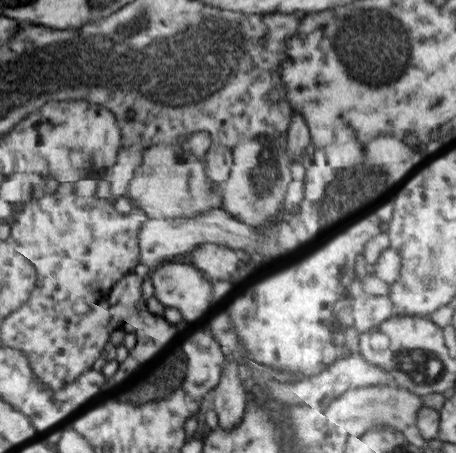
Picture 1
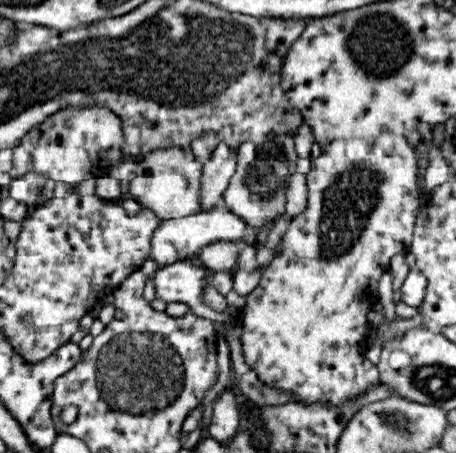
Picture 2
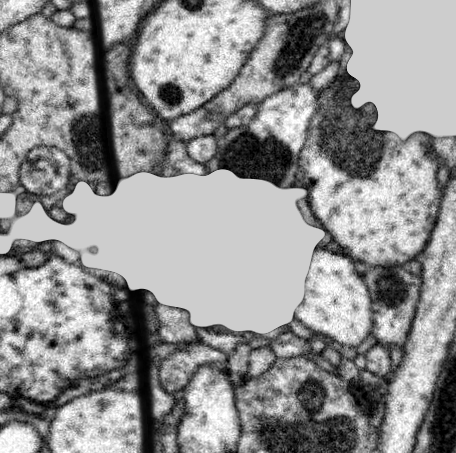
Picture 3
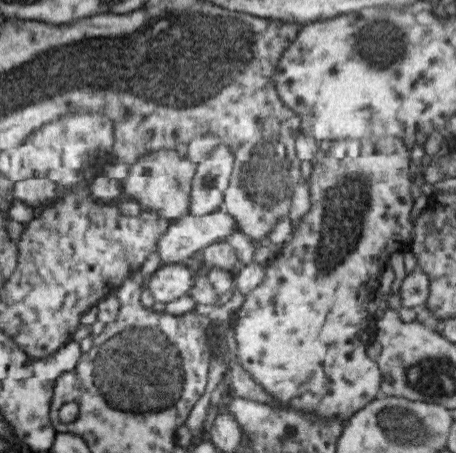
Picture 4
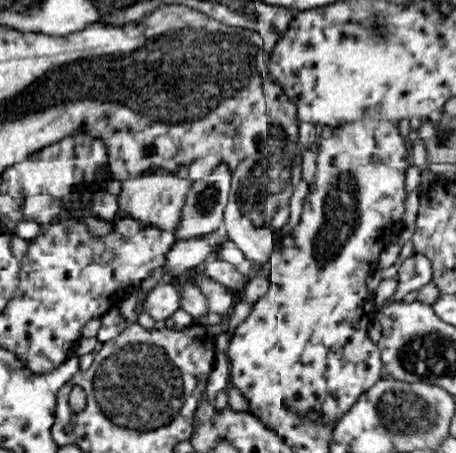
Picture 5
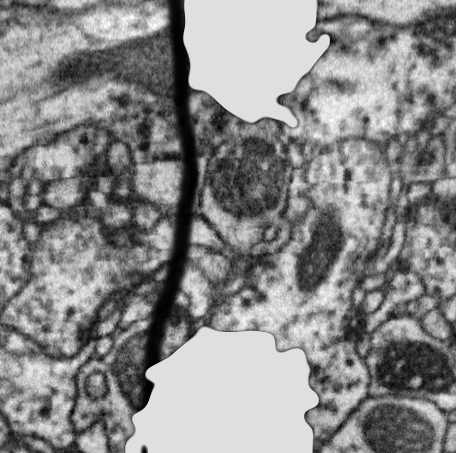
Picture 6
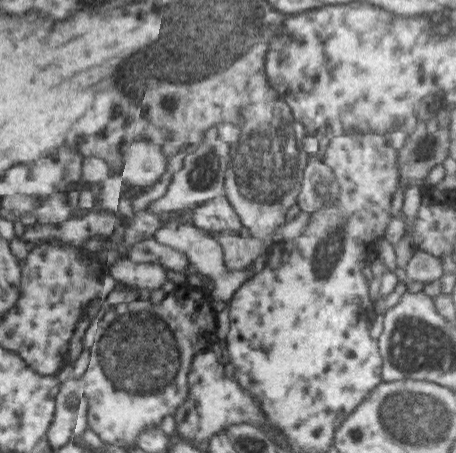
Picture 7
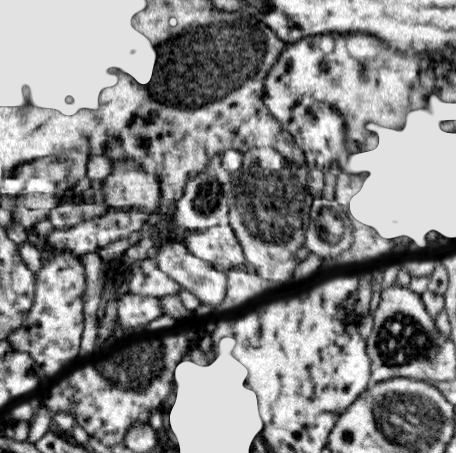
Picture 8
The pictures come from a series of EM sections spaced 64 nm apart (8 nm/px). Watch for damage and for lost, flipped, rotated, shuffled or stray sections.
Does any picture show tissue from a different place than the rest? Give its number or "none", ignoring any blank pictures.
3

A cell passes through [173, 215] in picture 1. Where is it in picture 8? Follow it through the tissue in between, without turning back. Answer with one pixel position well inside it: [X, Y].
[127, 187]

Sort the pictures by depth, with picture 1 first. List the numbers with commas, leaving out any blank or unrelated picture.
1, 2, 4, 5, 6, 7, 8

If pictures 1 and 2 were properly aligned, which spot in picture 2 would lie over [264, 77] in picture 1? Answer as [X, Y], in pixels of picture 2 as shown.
[273, 78]

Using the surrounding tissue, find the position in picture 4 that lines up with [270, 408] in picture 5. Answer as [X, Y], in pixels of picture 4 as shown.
[270, 391]

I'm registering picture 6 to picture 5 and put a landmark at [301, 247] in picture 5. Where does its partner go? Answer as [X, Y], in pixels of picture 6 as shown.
[288, 264]

